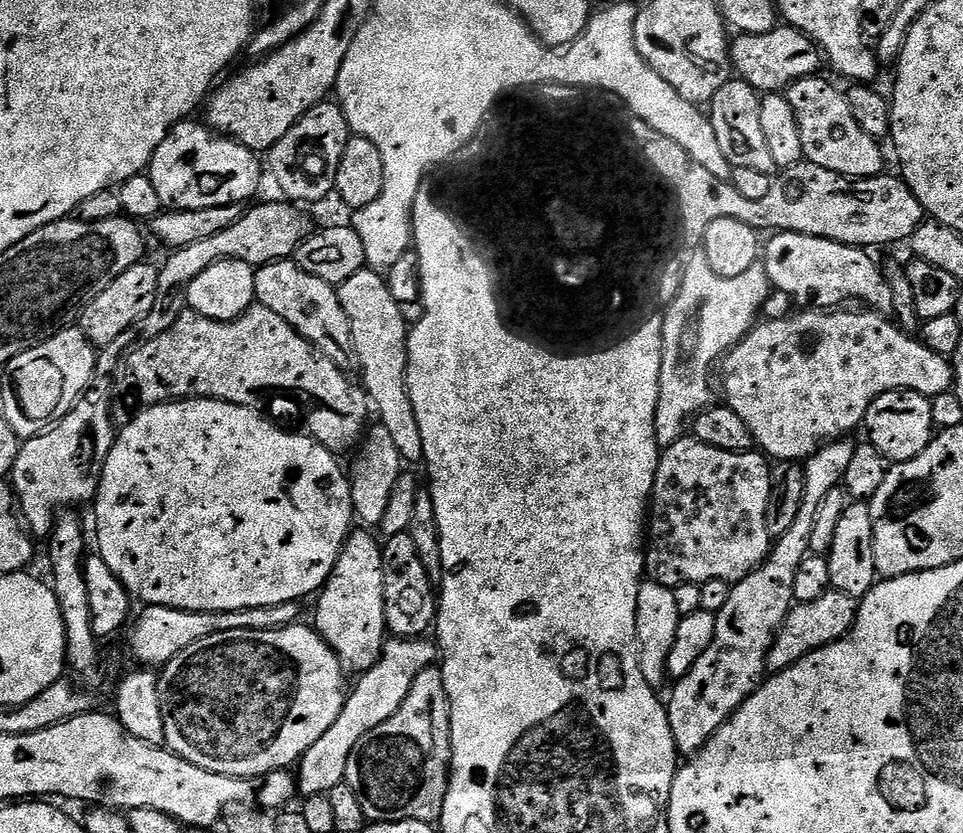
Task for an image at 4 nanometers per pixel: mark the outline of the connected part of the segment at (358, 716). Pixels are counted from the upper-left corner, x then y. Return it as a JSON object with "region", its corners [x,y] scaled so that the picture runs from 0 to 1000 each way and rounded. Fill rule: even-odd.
{"region":[[[407,766],[399,774],[399,782],[395,785],[395,794],[387,802],[382,803],[373,813],[370,827],[360,832],[355,857],[318,900],[318,905],[309,914],[309,951],[313,957],[335,956],[347,944],[357,940],[359,929],[359,915],[363,915],[363,905],[384,876],[397,872],[401,862],[405,862],[422,843],[422,833],[426,833],[426,824],[430,824],[430,814],[438,809],[438,804],[450,801],[455,792],[455,778],[448,767],[433,766],[430,768],[416,768]]]}

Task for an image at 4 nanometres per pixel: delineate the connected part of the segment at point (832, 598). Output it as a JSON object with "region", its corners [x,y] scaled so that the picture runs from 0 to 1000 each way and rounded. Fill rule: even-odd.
{"region":[[[867,708],[854,713],[854,718],[845,723],[827,725],[819,732],[817,742],[814,743],[814,750],[806,760],[806,770],[798,782],[798,807],[805,809],[816,804],[833,790],[837,790],[837,785],[857,778],[868,768],[876,767],[889,750],[890,729],[890,721],[886,717]]]}

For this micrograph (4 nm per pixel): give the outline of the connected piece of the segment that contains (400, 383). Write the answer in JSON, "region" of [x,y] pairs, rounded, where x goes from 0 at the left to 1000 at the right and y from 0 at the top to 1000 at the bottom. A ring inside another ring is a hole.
{"region":[[[379,324],[368,329],[358,341],[352,342],[355,372],[359,372],[359,382],[363,382],[366,397],[366,417],[369,431],[374,431],[374,442],[378,445],[376,465],[382,473],[385,489],[393,498],[394,508],[405,516],[406,529],[413,538],[413,545],[425,558],[436,557],[440,550],[438,535],[438,516],[434,516],[434,502],[430,497],[430,487],[424,472],[424,400],[426,390],[417,382],[417,372],[413,372],[413,363],[409,363],[409,353],[405,353],[402,335],[394,325]]]}

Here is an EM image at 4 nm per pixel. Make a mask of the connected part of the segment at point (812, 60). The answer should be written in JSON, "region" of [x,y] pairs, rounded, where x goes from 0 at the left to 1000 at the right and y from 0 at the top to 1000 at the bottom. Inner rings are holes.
{"region":[[[808,31],[800,41],[765,42],[759,49],[760,80],[763,90],[790,113],[806,113],[827,100],[846,92],[854,77],[850,61],[821,31]]]}

